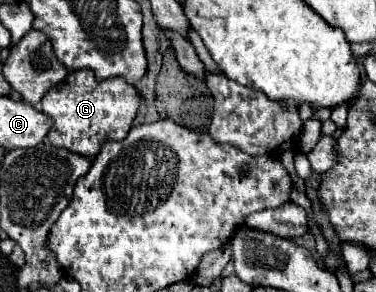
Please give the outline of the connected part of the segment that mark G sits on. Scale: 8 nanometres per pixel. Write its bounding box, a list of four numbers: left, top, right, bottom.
[41,69,141,157]

